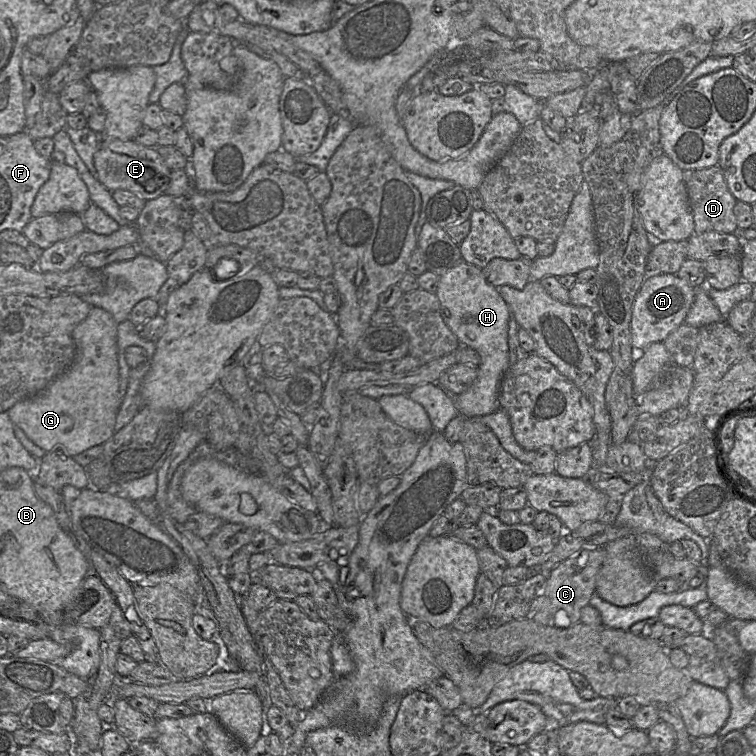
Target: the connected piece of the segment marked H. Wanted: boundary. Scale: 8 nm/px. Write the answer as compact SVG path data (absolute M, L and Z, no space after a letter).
M464 261L439 276L436 296L440 302L443 320L457 337L459 343L476 350L481 356L481 363L478 367L478 376L475 382L466 392L456 397L454 400L455 407L459 415L465 418L481 417L492 414L500 409L498 397L501 381L511 365L508 348L508 323L512 317L510 308L501 297L498 288L492 286L486 280L482 273L482 269Z

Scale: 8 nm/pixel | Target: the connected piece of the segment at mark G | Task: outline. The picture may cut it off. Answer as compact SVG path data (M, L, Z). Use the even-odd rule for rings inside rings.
M92 308L87 318L79 323L72 332L75 358L71 366L42 392L17 402L7 411L13 424L21 428L26 436L44 451L50 452L55 446L64 446L70 456L74 457L93 446L103 445L115 433L114 426L121 404L117 325L109 312L102 308Z

